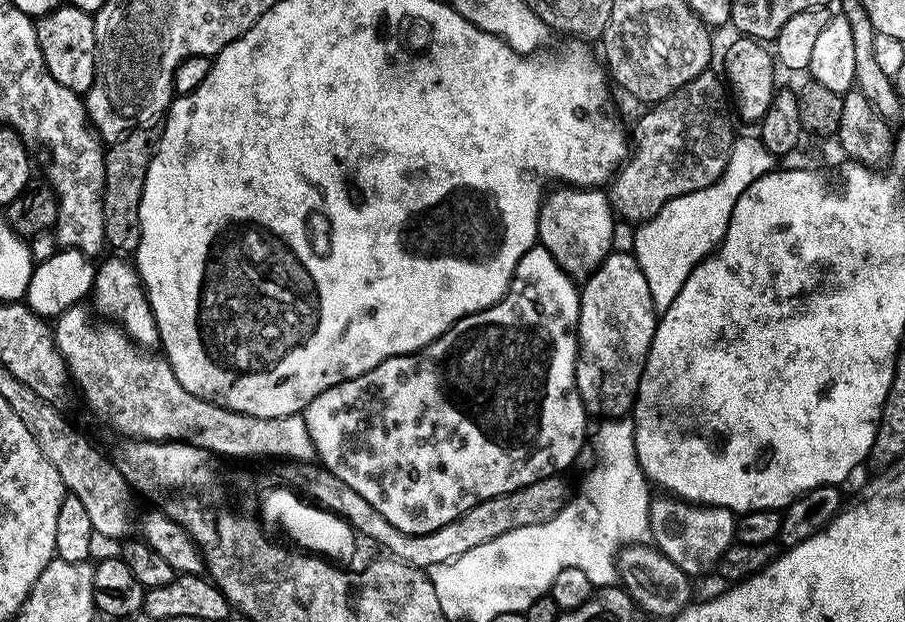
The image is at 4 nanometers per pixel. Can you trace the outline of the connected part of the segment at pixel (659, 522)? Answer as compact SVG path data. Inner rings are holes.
M679 498L653 499L648 505L651 543L660 555L670 558L678 570L682 570L689 578L697 578L703 572L712 572L716 563L726 554L726 550L736 539L737 517L725 508L710 508L698 504L690 504Z

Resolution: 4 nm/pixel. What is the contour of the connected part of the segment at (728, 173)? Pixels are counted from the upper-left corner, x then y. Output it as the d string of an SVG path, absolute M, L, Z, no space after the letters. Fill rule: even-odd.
M737 135L728 153L728 165L713 184L666 201L656 214L637 227L640 229L633 234L630 248L638 266L642 266L642 274L646 274L646 286L650 286L650 298L657 313L667 310L696 265L716 251L716 245L728 229L730 214L746 186L762 174L776 171L777 167L777 157L762 146L759 135Z

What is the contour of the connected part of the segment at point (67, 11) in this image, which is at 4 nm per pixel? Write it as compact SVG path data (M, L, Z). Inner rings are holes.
M71 6L55 8L35 21L38 46L50 74L62 86L87 94L96 69L96 21L91 15Z

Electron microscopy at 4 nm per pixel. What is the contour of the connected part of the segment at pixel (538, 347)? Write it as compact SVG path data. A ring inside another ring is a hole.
M533 246L530 250L526 250L526 254L522 254L522 258L516 264L512 281L508 284L508 293L499 302L482 309L480 312L472 312L469 316L463 316L461 320L454 322L454 326L447 328L437 340L430 342L418 352L411 352L405 356L391 356L382 361L378 366L374 366L374 370L366 370L366 374L362 374L358 378L350 378L338 386L330 386L330 390L322 390L322 394L318 394L318 398L314 398L302 413L306 422L306 430L310 430L310 438L314 442L316 460L323 467L327 468L329 472L332 472L338 478L342 478L342 482L346 482L346 486L350 486L353 490L358 490L358 494L362 494L362 498L366 498L366 502L370 502L370 506L374 506L374 510L378 510L378 514L382 514L382 518L386 518L386 522L390 522L390 526L398 526L398 530L402 530L406 534L430 534L434 530L446 526L446 522L454 522L454 518L458 518L466 510L470 510L474 506L486 502L486 498L510 494L522 486L530 486L547 476L563 473L563 468L568 468L575 462L576 455L580 452L580 447L583 444L585 447L586 432L584 436L584 427L587 426L589 420L589 417L584 411L582 398L576 389L576 349L578 347L576 327L578 325L580 325L580 293L578 291L577 281L558 266L558 262L547 250L539 246Z

